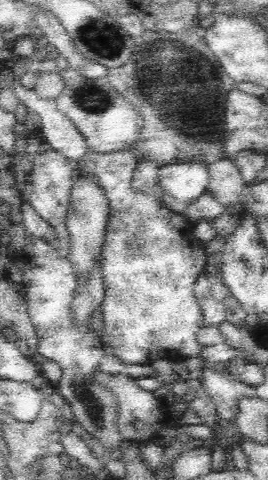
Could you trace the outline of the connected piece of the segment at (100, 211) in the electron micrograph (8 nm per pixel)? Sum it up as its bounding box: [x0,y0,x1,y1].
[67,175,109,277]

